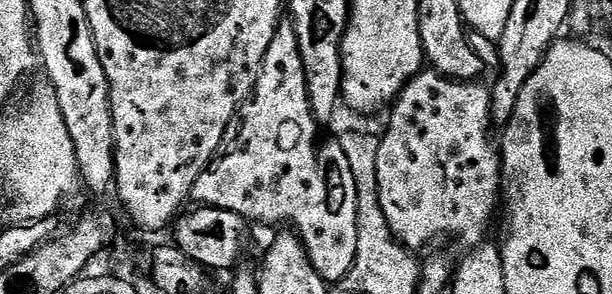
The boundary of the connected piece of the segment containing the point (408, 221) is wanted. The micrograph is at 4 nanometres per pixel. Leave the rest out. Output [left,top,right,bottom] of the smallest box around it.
[378,69,502,249]

